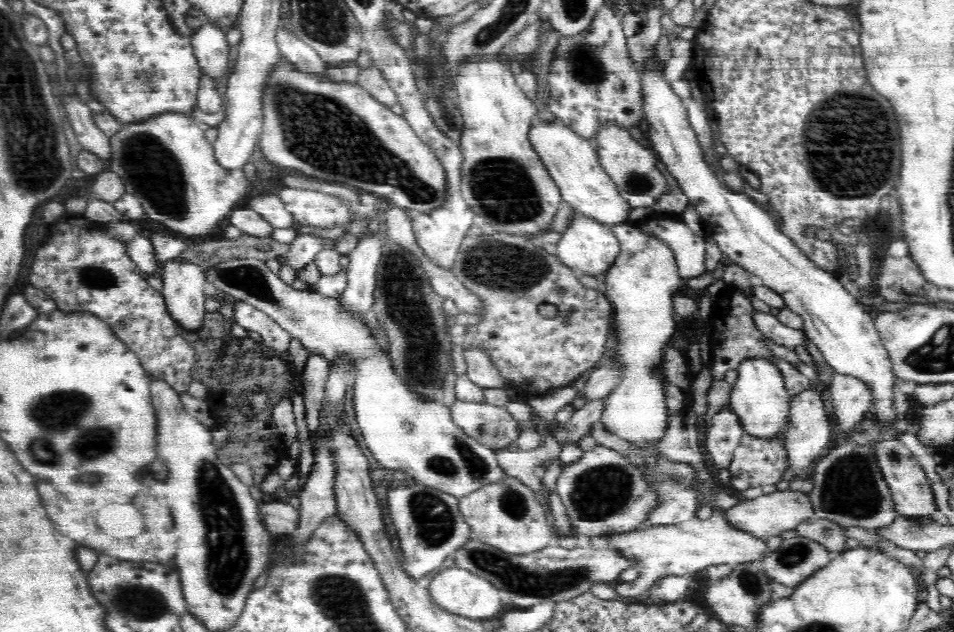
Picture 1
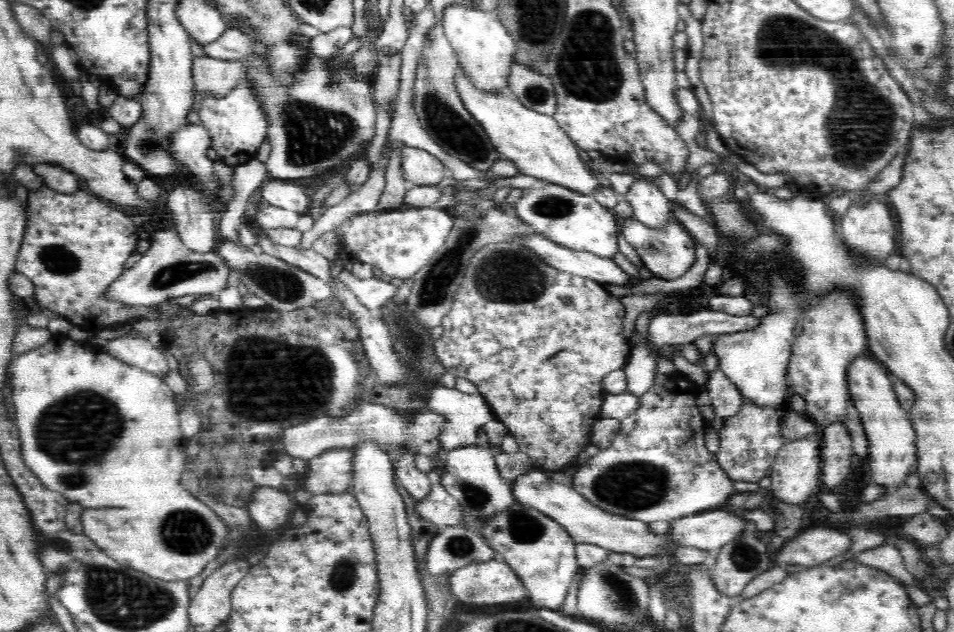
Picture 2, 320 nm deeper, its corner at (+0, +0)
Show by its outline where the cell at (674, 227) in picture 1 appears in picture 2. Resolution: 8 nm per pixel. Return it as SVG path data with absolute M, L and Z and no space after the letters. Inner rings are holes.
M673 217L668 220L668 224L662 230L648 228L635 218L627 218L624 220L620 231L624 234L624 238L632 248L636 250L640 256L645 268L647 268L653 276L660 279L674 280L683 275L696 258L695 248L698 242L693 236Z

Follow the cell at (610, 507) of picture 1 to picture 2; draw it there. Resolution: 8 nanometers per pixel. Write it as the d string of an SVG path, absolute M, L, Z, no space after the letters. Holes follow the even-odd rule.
M680 372L672 373L672 376L656 374L654 386L650 386L646 394L638 396L636 410L619 421L618 436L612 444L581 464L573 474L570 486L601 510L646 524L672 522L700 513L700 510L727 506L728 499L736 493L732 485L734 480L726 476L726 471L718 464L717 455L712 454L704 443L704 430L709 421L702 417L696 396L690 392L696 385L693 381L688 382Z

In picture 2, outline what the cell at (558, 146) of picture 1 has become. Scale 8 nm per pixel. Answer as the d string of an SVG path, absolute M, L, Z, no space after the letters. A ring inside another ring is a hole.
M458 66L456 73L456 91L462 99L464 108L474 117L489 136L490 142L498 153L506 156L506 160L518 168L521 174L546 178L548 183L562 185L576 193L592 195L600 185L584 168L578 150L574 148L575 142L568 138L568 134L552 116L546 116L526 108L518 100L509 98L508 91L504 93L488 94L471 85L471 81Z

